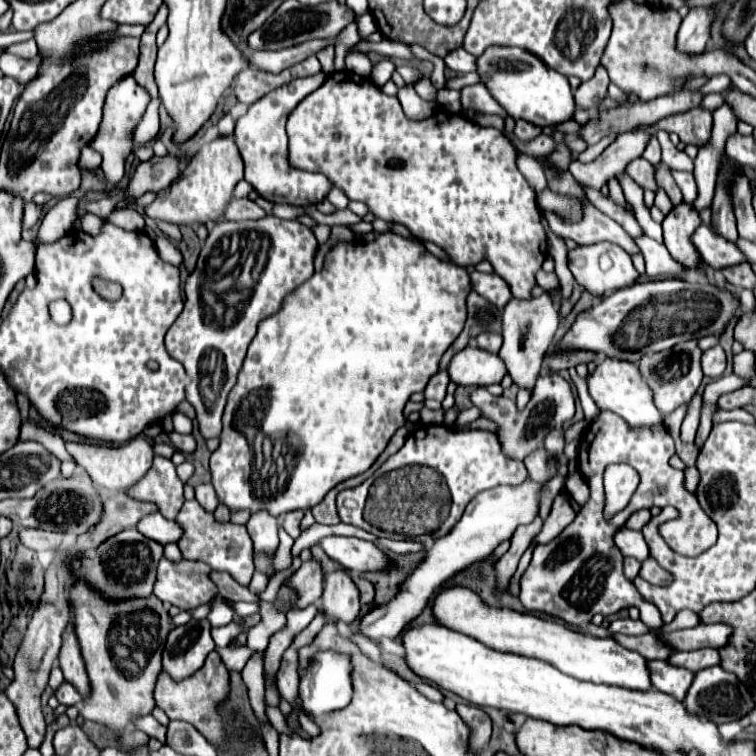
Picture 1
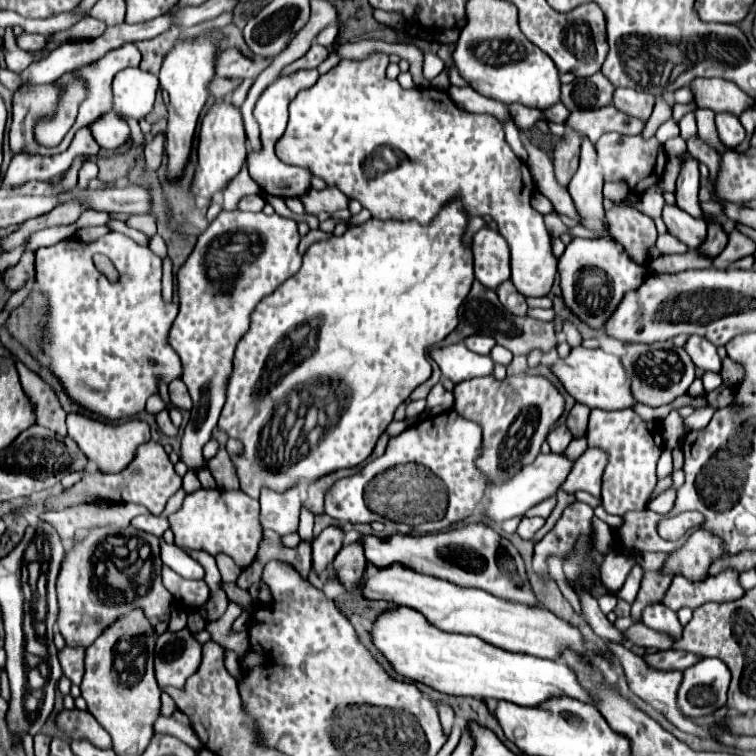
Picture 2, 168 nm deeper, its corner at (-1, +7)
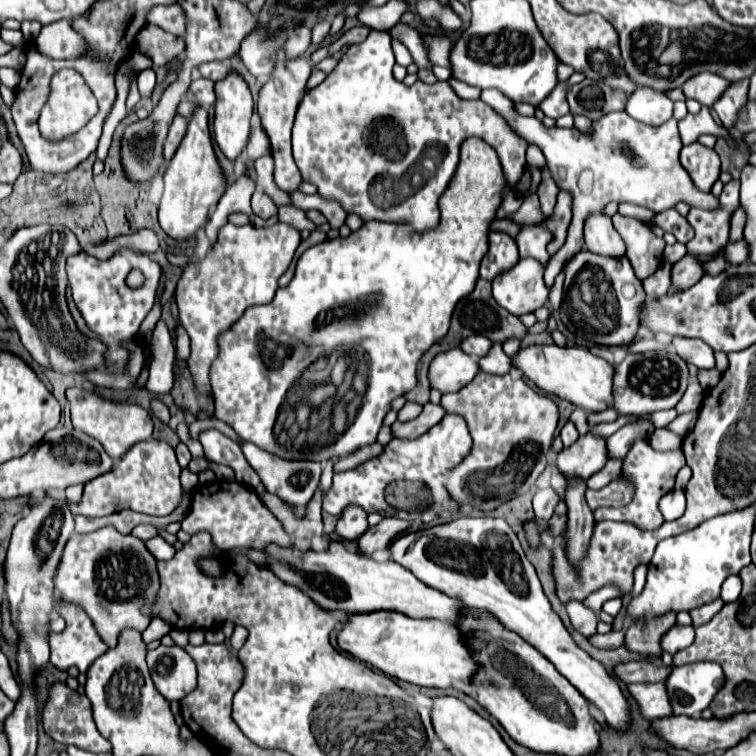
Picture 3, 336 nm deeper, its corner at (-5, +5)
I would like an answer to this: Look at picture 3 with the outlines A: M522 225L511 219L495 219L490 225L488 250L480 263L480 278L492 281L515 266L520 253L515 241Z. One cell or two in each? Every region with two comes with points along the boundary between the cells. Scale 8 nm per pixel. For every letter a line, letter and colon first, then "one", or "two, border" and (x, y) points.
A: two, border (490, 230), (502, 230), (514, 238)

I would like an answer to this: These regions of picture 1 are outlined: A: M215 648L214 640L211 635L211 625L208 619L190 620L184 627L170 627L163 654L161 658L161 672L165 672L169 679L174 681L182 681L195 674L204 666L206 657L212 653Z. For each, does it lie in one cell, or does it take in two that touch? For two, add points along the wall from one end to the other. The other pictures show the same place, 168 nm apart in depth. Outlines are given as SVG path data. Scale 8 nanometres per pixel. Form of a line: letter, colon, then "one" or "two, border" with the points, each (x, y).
A: one

